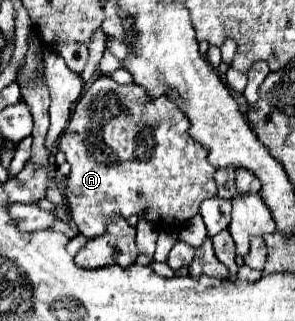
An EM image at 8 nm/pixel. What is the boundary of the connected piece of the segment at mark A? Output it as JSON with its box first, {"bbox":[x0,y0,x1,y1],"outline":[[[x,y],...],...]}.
{"bbox":[58,78,216,238],"outline":[[[98,78],[80,96],[68,126],[58,138],[66,162],[72,166],[66,184],[66,196],[72,206],[72,220],[80,234],[96,238],[106,232],[106,224],[112,216],[138,216],[146,222],[184,224],[198,214],[198,206],[206,198],[216,196],[214,172],[216,168],[206,160],[208,152],[188,134],[186,116],[166,96],[150,100],[146,92],[136,84],[116,84],[112,78]]]}

